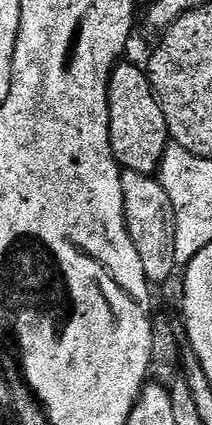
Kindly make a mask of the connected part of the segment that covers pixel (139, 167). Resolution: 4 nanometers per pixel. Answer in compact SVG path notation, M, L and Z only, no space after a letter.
M117 63L112 70L112 77L108 83L108 109L110 110L110 146L117 164L125 172L156 176L160 170L160 163L166 154L170 143L166 114L162 114L162 106L158 106L158 98L148 81L148 73L136 64Z

